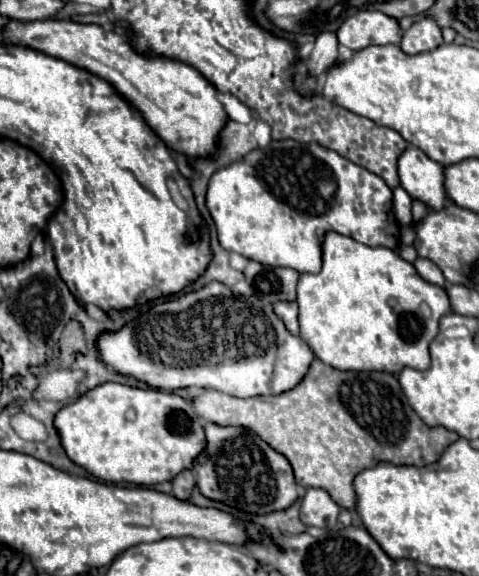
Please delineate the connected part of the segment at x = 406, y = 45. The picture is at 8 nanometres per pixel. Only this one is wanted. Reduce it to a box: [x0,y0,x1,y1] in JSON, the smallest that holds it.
[400,18,444,54]

